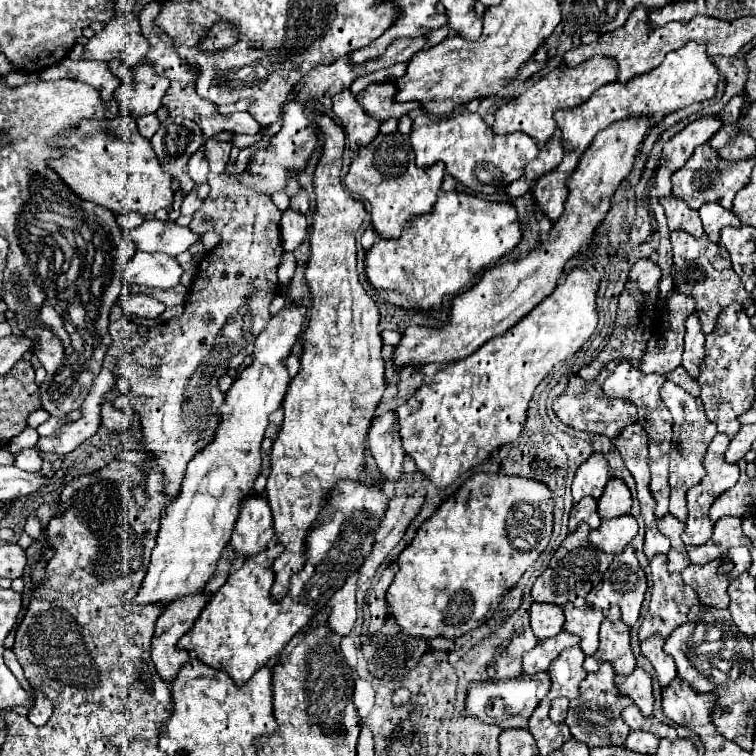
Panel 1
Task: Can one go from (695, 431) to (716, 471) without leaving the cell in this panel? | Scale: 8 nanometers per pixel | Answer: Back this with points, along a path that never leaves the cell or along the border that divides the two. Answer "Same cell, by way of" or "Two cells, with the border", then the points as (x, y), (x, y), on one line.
Two cells, with the border (686, 497), (687, 491), (691, 487), (698, 485), (706, 475), (703, 459), (707, 452), (707, 447), (709, 447), (718, 432)

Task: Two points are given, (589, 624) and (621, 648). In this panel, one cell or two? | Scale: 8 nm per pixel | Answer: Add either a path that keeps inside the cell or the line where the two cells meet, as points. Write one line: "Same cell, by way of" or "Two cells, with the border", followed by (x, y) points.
Two cells, with the border (586, 656), (594, 655), (597, 652), (597, 649), (599, 649), (600, 628), (602, 622), (605, 620), (604, 610)

